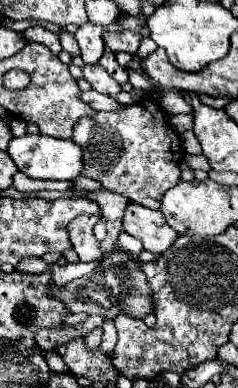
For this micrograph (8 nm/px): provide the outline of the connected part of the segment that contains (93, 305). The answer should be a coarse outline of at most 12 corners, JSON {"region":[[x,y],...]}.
{"region":[[115,248],[99,272],[51,294],[73,314],[155,314],[139,258]]}

